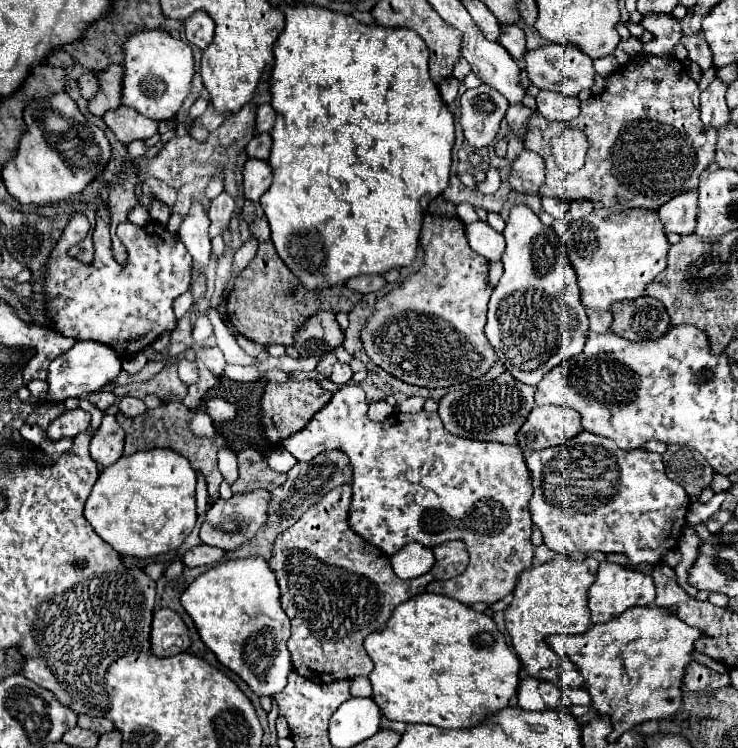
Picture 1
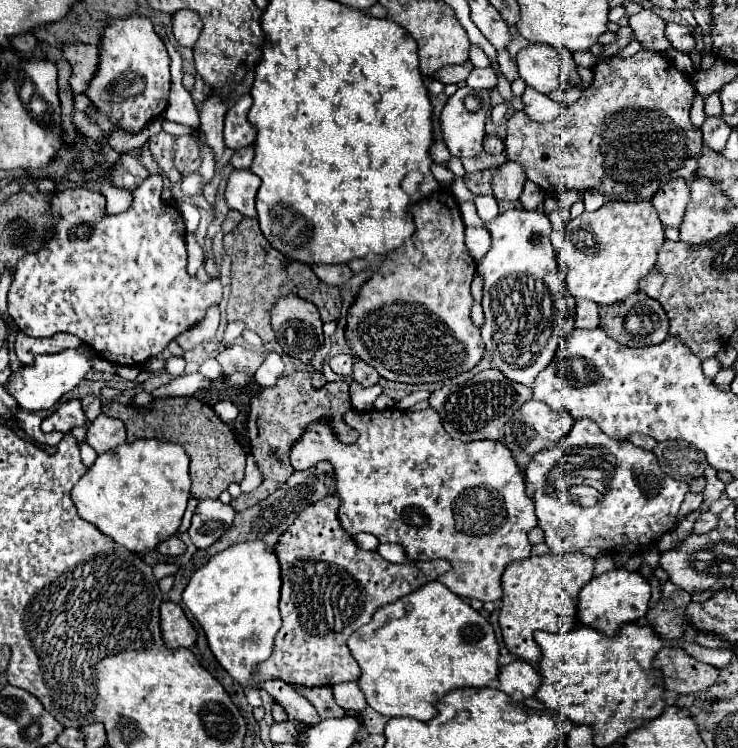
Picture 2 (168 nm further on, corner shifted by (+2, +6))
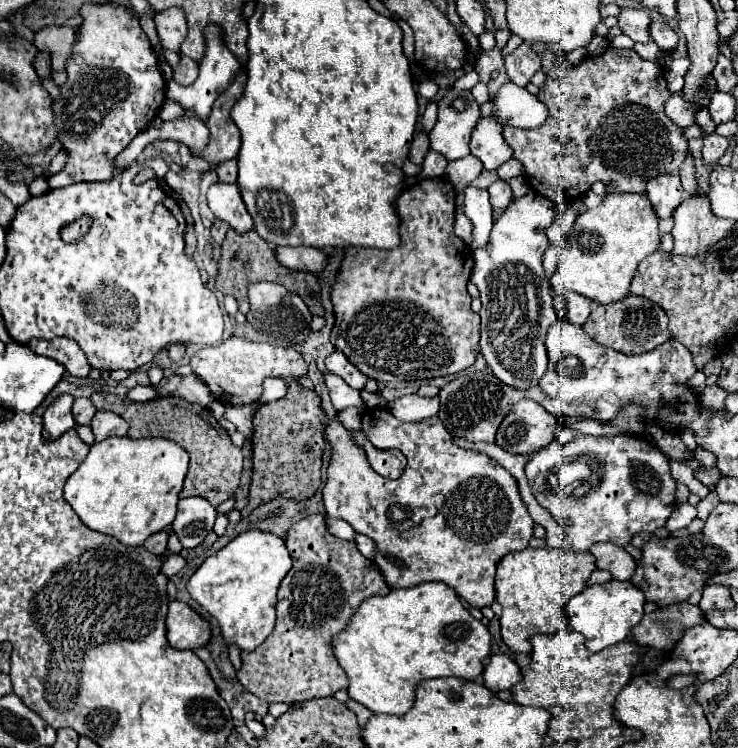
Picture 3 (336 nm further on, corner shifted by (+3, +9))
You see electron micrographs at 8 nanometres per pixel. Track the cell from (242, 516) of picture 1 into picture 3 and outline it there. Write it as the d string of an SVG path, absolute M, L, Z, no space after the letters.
M184 498L178 504L178 514L172 522L172 530L178 534L184 548L196 548L212 532L216 516L216 508L206 498Z

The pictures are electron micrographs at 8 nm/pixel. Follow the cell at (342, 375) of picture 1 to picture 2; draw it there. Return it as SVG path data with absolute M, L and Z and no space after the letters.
M337 355L337 357L333 357L331 359L331 369L333 369L333 373L337 373L337 375L343 375L343 377L347 377L347 375L351 375L353 373L353 357L351 355Z

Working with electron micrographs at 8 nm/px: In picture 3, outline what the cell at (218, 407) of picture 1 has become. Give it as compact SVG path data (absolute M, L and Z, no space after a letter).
M254 404L226 406L224 418L230 420L246 438L250 438L250 434L252 434L252 412L254 412Z

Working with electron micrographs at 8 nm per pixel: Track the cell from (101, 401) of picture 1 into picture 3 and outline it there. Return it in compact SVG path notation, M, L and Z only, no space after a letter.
M76 398L72 414L76 418L76 424L90 424L90 420L96 414L96 406L92 404L90 398Z

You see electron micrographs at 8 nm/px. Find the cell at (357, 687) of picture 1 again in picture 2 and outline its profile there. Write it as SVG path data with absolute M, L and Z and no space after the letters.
M341 683L333 687L333 699L339 703L339 707L343 707L345 711L363 711L367 707L365 697L361 695L359 685L353 683Z

